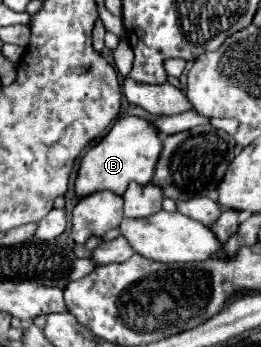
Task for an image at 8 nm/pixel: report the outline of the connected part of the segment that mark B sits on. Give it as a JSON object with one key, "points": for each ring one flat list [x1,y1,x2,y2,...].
{"points":[[136,116,118,118,110,128,110,132,82,156,78,166,78,176,74,182,76,198,84,198,88,194,94,194,96,190,98,192,110,190,122,196,130,182,148,184,154,174,160,150,162,150,162,140,158,138,156,128,148,120]]}

